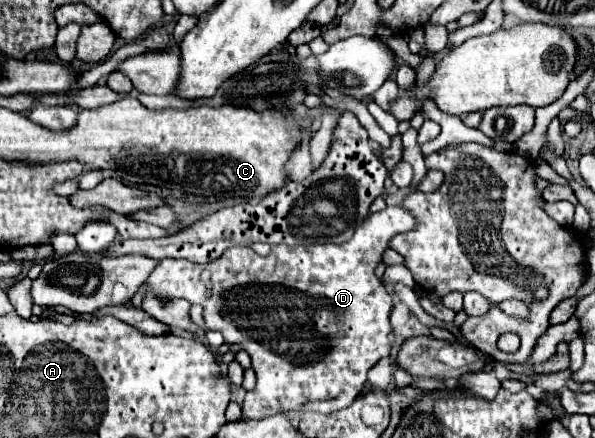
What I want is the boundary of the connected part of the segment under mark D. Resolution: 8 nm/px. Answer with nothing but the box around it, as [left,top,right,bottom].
[132,205,416,419]

